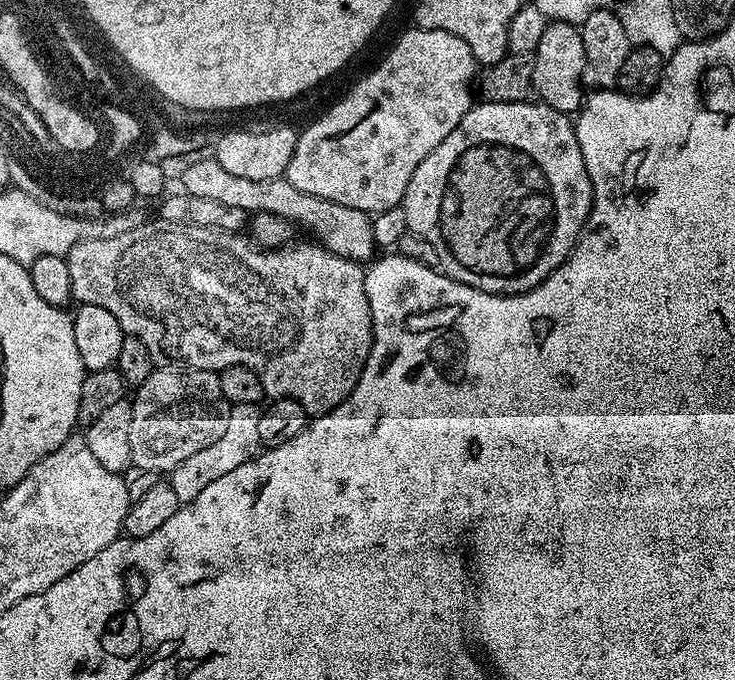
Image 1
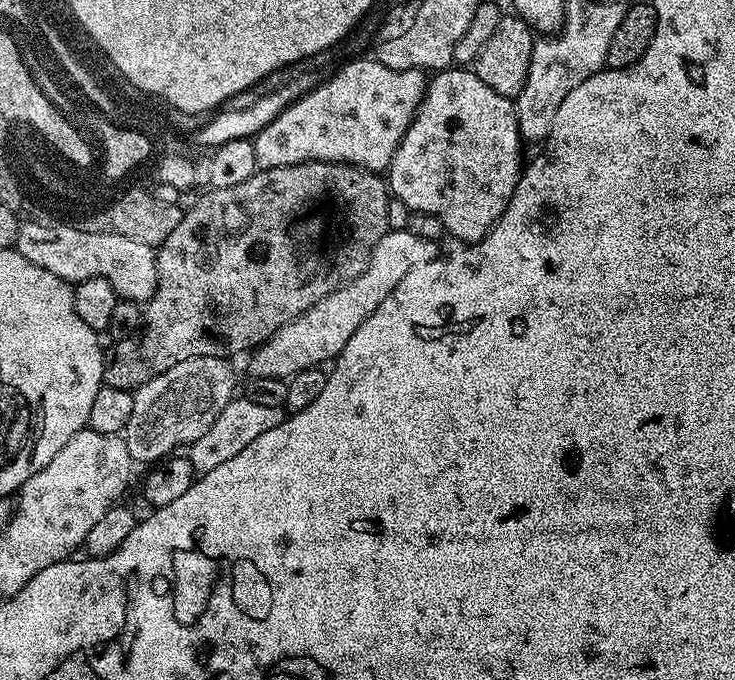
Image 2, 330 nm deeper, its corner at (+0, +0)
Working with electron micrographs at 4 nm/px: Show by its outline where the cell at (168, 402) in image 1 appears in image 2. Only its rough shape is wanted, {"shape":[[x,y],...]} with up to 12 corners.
{"shape":[[190,358],[132,392],[122,435],[159,462],[214,426],[232,368]]}

